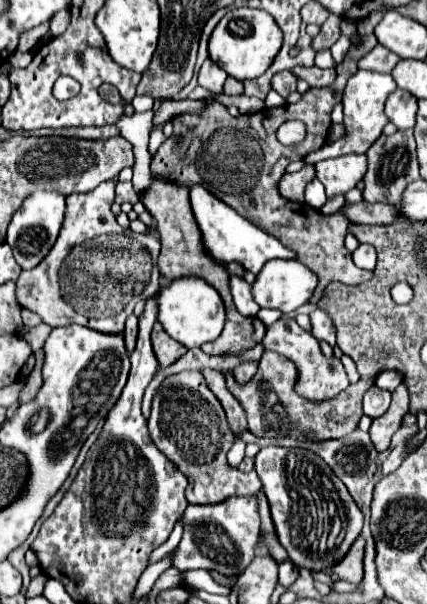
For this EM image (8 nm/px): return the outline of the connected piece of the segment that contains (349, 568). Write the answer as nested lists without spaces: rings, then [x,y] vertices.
[[[362,537],[356,539],[356,543],[350,547],[348,555],[332,569],[332,573],[338,577],[338,579],[344,579],[344,581],[350,581],[350,583],[360,583],[360,559],[364,557],[364,545],[366,541]]]

